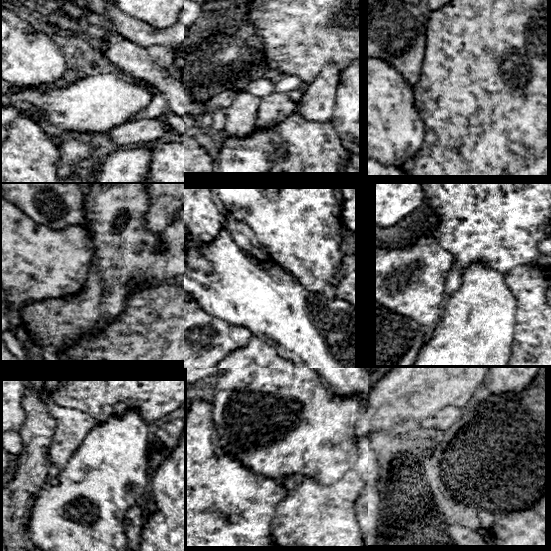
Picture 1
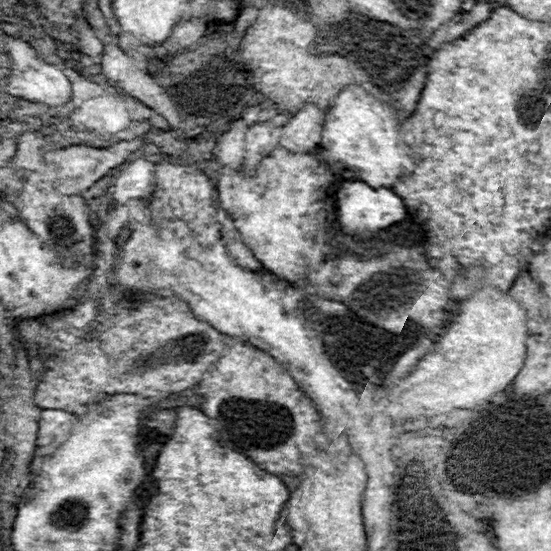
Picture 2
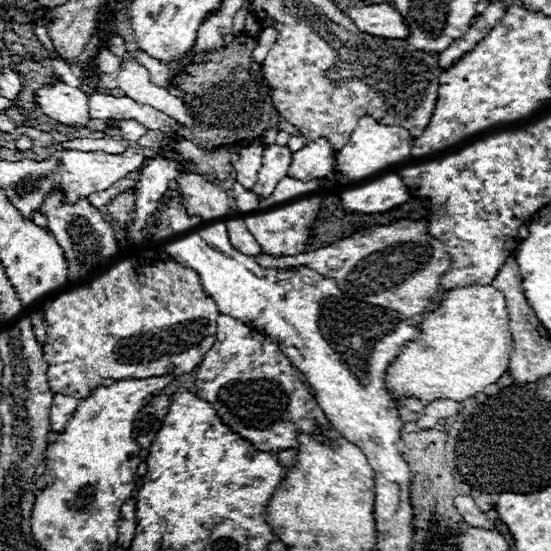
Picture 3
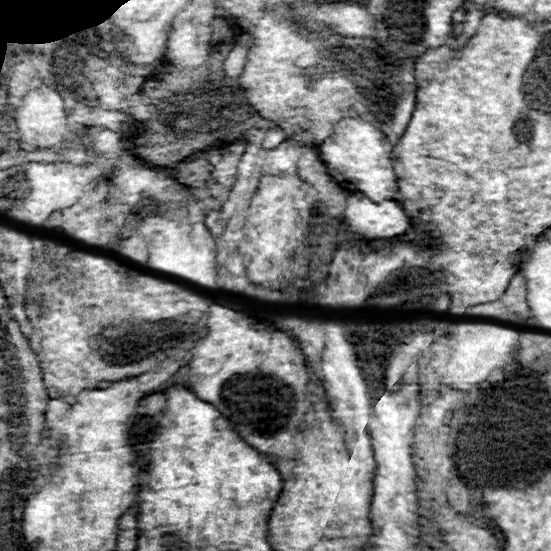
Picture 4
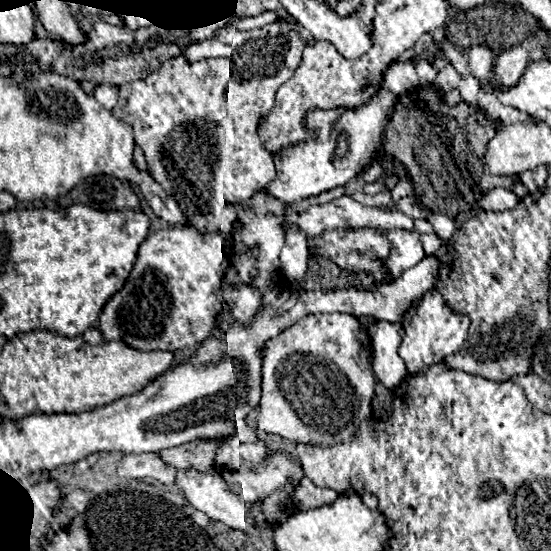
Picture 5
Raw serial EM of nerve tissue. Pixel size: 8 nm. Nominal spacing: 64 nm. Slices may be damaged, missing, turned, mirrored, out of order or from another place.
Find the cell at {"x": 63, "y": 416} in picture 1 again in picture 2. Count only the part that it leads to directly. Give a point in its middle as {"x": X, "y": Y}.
{"x": 54, "y": 424}

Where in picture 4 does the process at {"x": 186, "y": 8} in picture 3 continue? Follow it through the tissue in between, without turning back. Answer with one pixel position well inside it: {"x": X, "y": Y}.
{"x": 144, "y": 9}

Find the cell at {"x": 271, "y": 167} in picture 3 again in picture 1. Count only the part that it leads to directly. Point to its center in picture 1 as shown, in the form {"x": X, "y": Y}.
{"x": 278, "y": 106}

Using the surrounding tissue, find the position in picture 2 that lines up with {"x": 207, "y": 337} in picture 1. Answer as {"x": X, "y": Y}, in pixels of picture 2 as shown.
{"x": 202, "y": 345}

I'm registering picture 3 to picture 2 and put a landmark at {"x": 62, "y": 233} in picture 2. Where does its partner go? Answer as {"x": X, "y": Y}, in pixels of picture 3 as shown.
{"x": 81, "y": 232}

